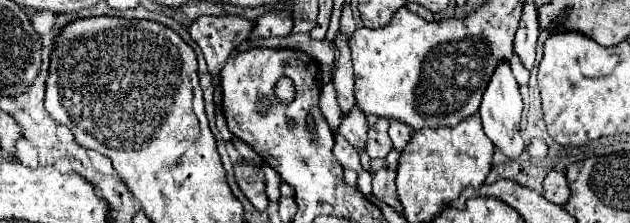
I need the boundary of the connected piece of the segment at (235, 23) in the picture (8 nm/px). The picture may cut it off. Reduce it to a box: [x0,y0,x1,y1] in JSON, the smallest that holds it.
[189,16,251,74]

